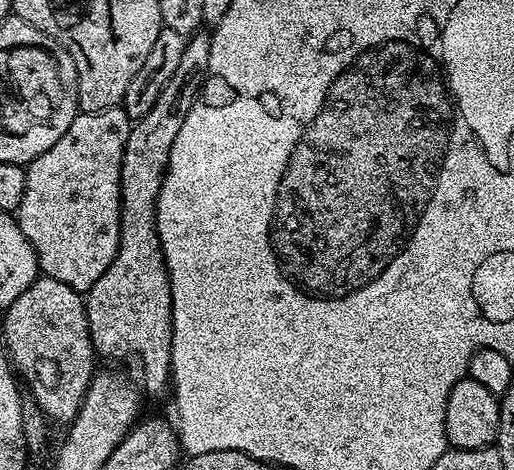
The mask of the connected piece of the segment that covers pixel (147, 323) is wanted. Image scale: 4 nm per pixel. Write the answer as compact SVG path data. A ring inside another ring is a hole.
M196 32L187 38L187 47L185 52L181 52L181 64L177 64L177 72L169 76L165 88L161 88L161 96L157 96L157 101L153 103L153 108L149 108L145 116L136 118L131 123L129 140L125 140L125 152L121 156L119 247L109 268L101 272L101 280L97 280L97 284L93 284L93 288L85 294L87 323L96 355L100 359L112 358L115 362L128 362L135 369L134 377L141 386L143 381L142 389L147 389L151 394L159 394L163 389L168 389L171 376L171 285L157 232L157 200L163 177L167 175L173 140L177 140L177 132L181 132L181 124L185 116L189 116L189 108L193 108L199 89L207 78L211 34L203 33Z

